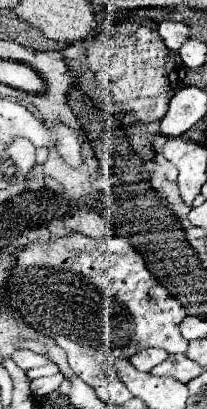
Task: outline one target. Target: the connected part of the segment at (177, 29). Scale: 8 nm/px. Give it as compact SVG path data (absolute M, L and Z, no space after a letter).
M171 20L159 22L157 32L169 50L177 50L179 44L183 44L183 40L189 38L189 26L181 24L181 22L171 22Z

